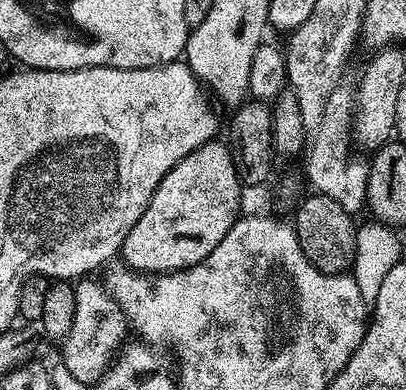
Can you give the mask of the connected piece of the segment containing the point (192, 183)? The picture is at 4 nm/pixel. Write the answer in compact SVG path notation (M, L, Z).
M212 141L193 149L189 157L177 161L169 173L157 185L157 193L149 201L145 213L137 220L137 225L129 229L121 248L121 259L126 266L136 273L145 275L166 275L168 271L183 271L186 267L192 267L201 262L229 233L229 229L240 218L239 191L241 184L239 174L235 168L235 157L226 142Z

